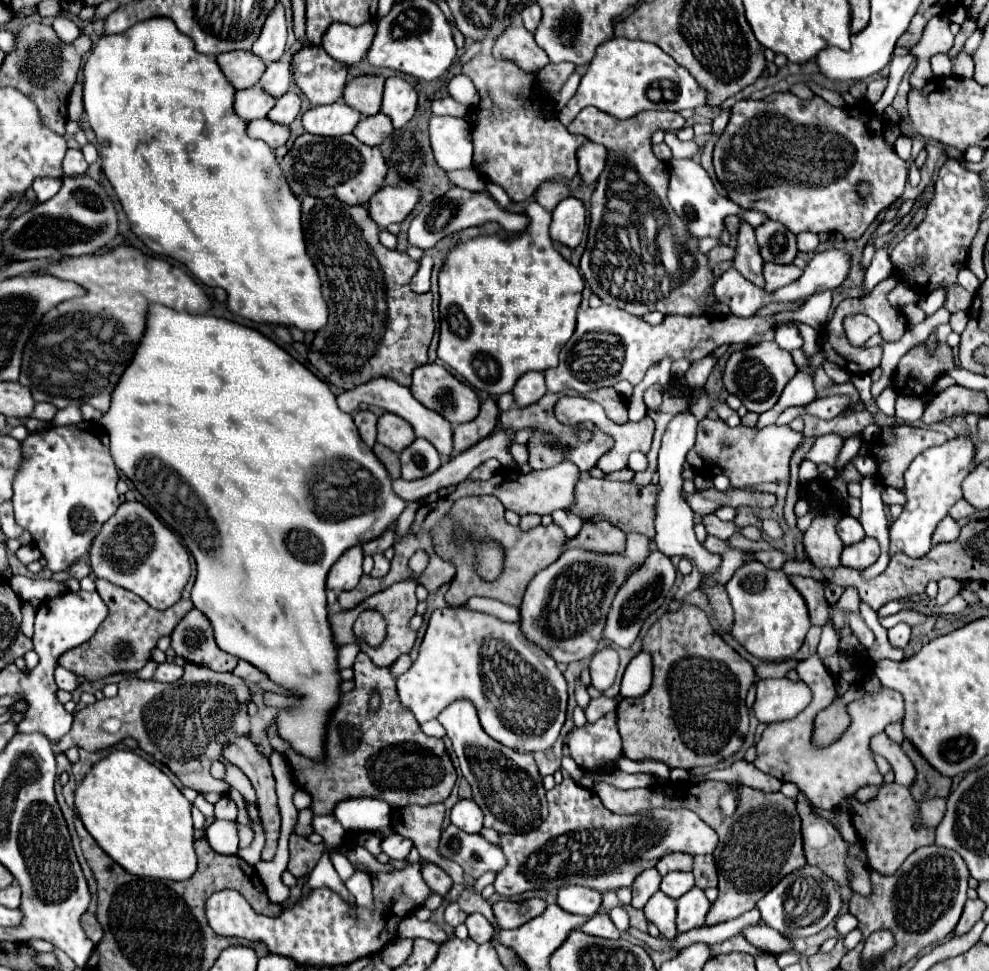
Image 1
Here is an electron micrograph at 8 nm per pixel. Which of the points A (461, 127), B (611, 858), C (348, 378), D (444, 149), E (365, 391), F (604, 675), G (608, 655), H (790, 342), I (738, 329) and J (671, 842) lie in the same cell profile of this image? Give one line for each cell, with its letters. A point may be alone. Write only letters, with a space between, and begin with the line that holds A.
A D
B J
C
E
F G
H
I

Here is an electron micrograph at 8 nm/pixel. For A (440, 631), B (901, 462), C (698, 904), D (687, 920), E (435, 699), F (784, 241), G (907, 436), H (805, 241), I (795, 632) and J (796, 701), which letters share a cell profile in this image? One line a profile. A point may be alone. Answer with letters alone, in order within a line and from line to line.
A E
B G
C D
F
H
I
J

